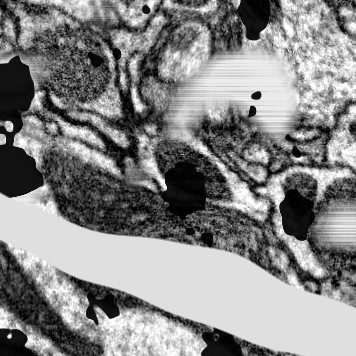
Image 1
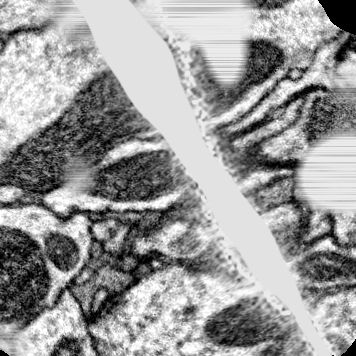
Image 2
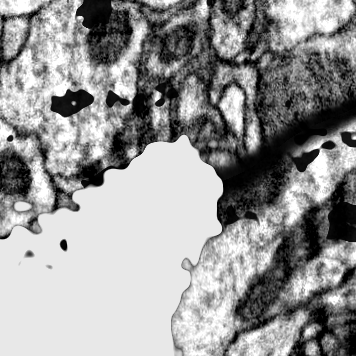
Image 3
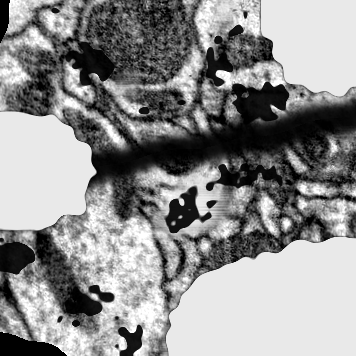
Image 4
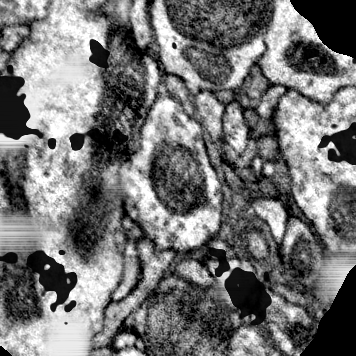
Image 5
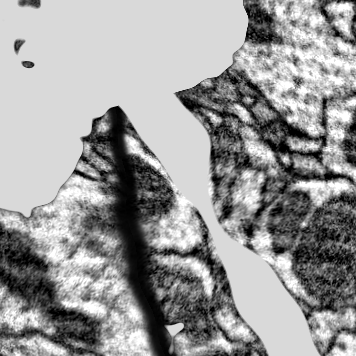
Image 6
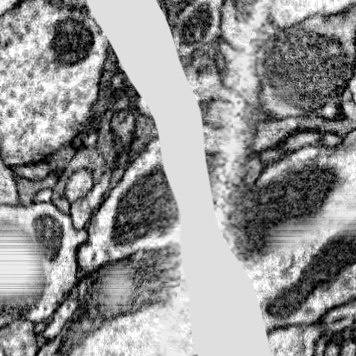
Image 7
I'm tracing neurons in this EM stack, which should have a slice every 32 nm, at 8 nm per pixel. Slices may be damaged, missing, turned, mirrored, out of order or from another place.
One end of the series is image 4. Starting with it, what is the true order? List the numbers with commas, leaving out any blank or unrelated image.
4, 6, 5, 3, 7, 1, 2

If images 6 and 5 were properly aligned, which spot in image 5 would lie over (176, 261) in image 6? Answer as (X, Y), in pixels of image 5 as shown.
(144, 108)

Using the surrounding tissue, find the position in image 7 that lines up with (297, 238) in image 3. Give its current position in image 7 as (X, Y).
(326, 256)

